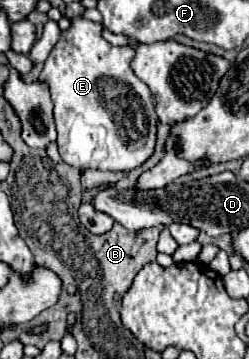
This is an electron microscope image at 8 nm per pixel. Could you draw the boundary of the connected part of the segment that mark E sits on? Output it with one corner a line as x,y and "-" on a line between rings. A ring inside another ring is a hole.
73,18
71,26
61,32
59,42
45,60
39,78
49,84
51,100
55,104
55,124
59,132
57,144
61,158
79,169
129,172
141,166
141,162
145,162
153,152
157,114
149,88
129,68
135,52
129,46
111,46
105,38
101,38
101,30
101,24
85,18

